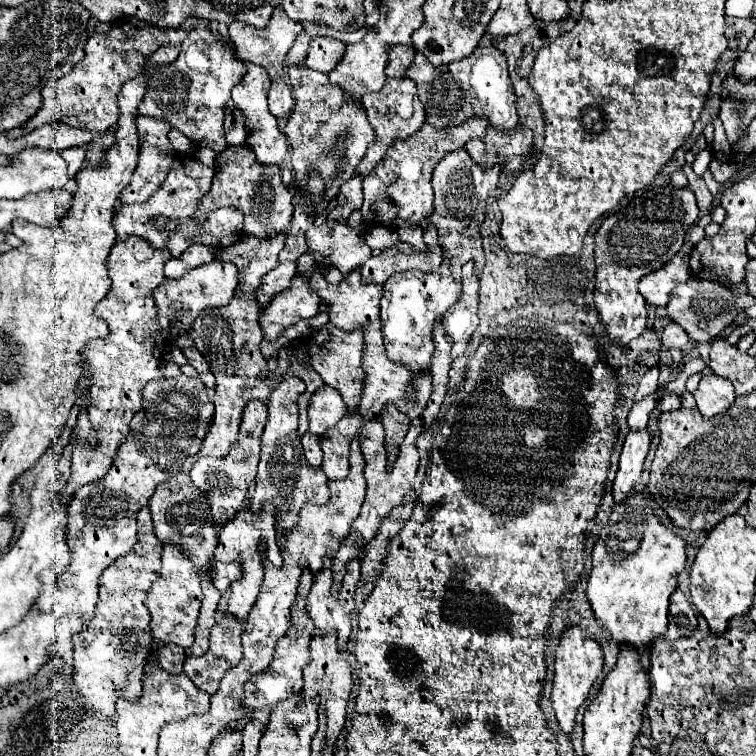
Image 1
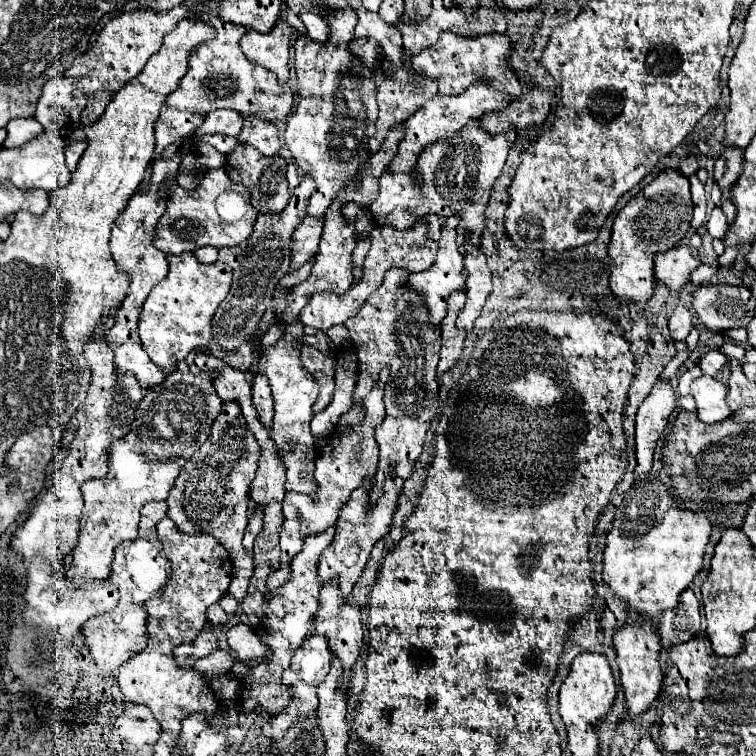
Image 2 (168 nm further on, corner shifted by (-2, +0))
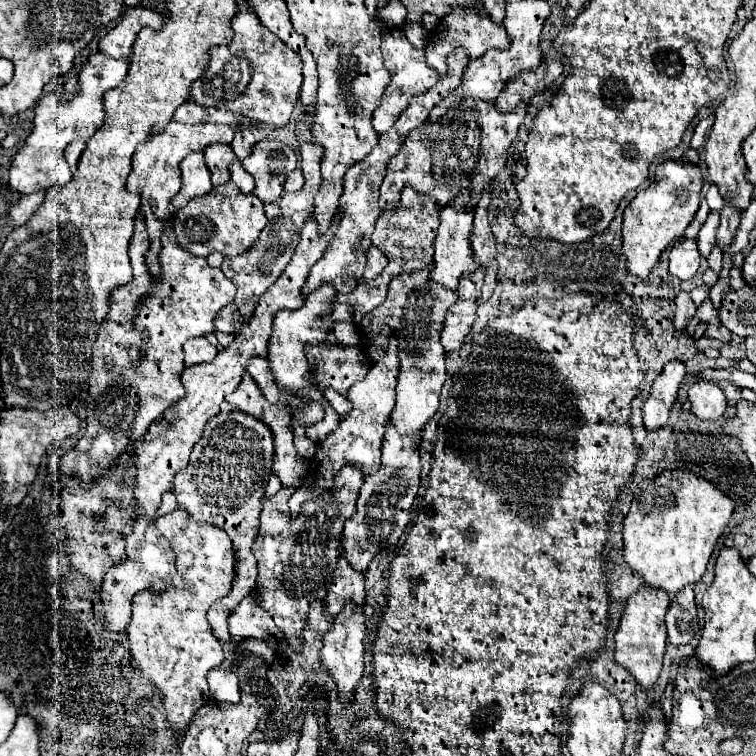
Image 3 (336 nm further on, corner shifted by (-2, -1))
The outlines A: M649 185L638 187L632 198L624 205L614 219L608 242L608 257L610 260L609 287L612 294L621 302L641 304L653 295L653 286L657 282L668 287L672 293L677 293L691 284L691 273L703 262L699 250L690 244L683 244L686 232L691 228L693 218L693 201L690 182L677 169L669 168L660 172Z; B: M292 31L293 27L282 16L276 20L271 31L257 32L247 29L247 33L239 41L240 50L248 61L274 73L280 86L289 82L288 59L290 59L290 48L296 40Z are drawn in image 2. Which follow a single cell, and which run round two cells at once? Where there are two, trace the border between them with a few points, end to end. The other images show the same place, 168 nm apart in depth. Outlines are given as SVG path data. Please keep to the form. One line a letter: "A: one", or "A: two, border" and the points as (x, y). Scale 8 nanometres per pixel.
A: two, border (682, 244), (680, 243), (663, 252), (659, 252), (653, 259), (652, 269), (655, 282)
B: one

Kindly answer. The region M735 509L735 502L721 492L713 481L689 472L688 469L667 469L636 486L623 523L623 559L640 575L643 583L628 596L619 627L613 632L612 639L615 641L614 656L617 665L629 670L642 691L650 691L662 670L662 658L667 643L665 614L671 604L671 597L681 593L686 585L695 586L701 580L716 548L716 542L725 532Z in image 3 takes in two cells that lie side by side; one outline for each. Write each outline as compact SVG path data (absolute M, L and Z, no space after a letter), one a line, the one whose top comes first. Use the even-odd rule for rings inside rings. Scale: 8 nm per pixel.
M688 469L664 470L636 486L623 523L623 559L640 575L648 588L662 589L671 596L677 595L686 585L695 586L701 580L716 542L725 532L735 509L735 502L721 492L713 481L689 472Z
M642 583L628 596L619 627L612 634L612 639L615 641L614 656L617 665L629 670L630 675L637 682L637 687L642 691L650 691L662 670L662 658L667 643L665 614L671 604L671 597L662 589L648 588L645 583Z

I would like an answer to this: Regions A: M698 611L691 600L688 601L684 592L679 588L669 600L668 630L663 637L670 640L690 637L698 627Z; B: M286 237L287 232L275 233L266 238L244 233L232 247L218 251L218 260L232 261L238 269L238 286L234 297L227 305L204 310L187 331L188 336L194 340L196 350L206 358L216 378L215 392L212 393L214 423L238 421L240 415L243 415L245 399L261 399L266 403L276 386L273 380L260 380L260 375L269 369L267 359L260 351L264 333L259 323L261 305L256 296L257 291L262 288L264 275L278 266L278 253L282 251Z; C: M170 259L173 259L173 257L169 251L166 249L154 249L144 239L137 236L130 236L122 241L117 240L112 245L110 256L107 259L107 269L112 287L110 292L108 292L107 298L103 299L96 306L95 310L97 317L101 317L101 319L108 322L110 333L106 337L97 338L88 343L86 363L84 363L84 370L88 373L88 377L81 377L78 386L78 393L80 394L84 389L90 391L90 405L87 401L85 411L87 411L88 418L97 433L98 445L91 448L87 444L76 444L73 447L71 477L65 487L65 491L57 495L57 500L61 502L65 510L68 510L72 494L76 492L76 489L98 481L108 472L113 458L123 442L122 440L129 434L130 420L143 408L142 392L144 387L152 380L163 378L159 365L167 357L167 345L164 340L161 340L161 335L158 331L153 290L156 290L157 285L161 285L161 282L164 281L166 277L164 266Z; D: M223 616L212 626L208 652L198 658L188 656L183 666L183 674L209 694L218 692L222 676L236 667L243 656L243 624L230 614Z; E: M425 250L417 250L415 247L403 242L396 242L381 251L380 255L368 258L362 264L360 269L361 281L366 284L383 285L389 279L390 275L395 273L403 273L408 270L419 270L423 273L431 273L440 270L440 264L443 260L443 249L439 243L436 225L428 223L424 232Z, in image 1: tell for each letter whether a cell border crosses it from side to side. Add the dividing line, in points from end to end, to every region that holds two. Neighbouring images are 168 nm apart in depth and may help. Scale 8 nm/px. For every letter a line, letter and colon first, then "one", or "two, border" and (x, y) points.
A: one
B: one
C: one
D: one
E: one

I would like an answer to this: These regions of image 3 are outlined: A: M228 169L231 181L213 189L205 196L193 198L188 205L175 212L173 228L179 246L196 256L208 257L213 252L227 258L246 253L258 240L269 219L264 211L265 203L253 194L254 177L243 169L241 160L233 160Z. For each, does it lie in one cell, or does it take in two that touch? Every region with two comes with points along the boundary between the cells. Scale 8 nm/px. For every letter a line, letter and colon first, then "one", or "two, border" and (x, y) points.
A: two, border (231, 180), (243, 193), (252, 193)

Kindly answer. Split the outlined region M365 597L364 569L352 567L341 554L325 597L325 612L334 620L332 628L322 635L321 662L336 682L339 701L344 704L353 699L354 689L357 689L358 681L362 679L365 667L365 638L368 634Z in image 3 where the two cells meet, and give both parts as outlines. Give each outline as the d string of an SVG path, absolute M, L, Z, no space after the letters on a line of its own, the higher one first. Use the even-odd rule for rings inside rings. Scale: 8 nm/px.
M341 554L329 587L327 587L325 612L334 618L339 614L347 601L353 601L357 606L364 606L365 597L364 569L352 567L344 555Z
M347 601L339 614L334 617L331 627L322 635L321 662L329 671L329 676L336 682L339 701L344 704L350 703L365 667L365 638L368 634L365 607L357 606L353 601Z

